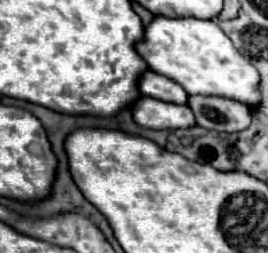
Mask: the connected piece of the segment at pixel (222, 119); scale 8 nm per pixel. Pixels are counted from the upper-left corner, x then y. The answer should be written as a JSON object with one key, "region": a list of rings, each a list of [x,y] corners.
{"region":[[[190,96],[190,98],[188,98],[188,106],[190,106],[192,112],[196,114],[198,126],[202,126],[202,128],[206,128],[206,130],[234,134],[234,132],[246,130],[246,128],[250,126],[250,122],[252,122],[250,110],[244,108],[244,104],[236,104],[234,100],[220,100],[220,98],[216,98],[216,96]]]}

